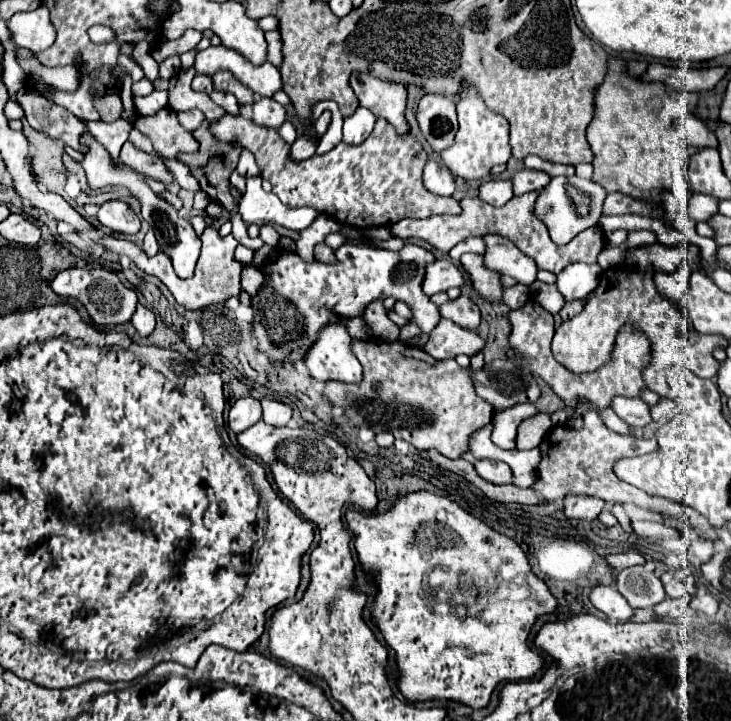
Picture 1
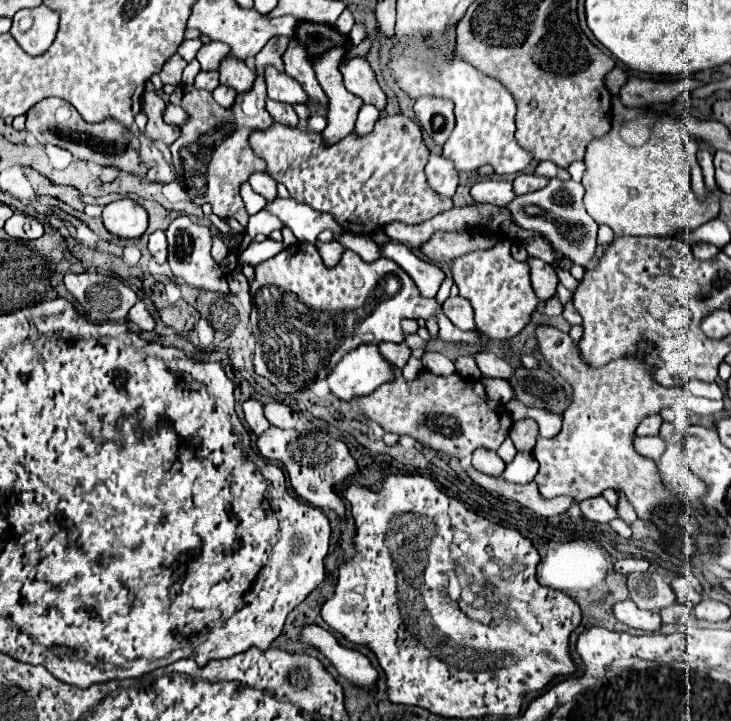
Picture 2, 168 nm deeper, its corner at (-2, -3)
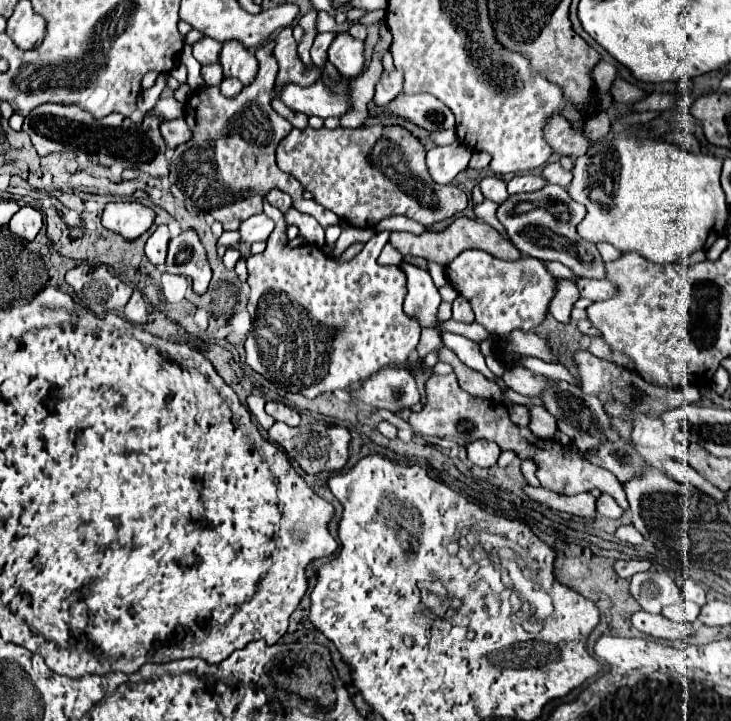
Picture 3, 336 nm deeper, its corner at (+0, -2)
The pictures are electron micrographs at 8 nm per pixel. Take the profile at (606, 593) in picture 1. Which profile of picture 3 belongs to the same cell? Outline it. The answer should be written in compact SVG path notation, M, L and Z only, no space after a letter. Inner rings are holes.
M636 611L632 613L632 625L656 639L670 639L670 641L680 641L680 639L688 639L692 635L692 627L690 625L680 625L674 623L670 619L666 619L664 615L652 615L646 611Z

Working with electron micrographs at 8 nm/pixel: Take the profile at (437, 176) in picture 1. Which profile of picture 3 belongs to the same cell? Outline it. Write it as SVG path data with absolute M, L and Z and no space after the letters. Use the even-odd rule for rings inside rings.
M458 141L446 147L434 147L426 153L428 173L436 183L448 185L460 171L468 167L470 155L472 151Z

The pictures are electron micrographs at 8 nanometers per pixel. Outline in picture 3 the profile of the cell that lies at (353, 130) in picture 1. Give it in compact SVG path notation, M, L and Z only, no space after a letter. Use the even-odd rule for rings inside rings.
M392 71L392 73L382 73L378 85L376 85L376 95L374 95L374 103L380 105L388 105L388 101L392 101L394 97L398 97L402 93L402 73L400 71Z

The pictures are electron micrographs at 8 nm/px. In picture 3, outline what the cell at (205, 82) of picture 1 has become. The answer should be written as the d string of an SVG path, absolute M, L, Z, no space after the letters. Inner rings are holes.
M214 63L214 65L204 65L202 67L202 79L206 85L220 85L224 75L222 75L222 67L220 63Z

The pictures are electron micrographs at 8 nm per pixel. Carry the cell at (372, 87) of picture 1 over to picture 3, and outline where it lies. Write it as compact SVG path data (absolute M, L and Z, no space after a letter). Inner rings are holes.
M340 33L330 49L328 49L328 59L332 65L340 71L344 77L358 77L364 71L364 43L358 39L352 39L348 33Z

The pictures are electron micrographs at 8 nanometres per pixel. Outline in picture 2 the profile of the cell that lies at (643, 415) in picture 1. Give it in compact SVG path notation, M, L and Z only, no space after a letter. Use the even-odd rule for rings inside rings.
M650 416L648 420L642 420L636 434L638 436L656 436L660 432L660 426L662 426L662 418L660 416Z

